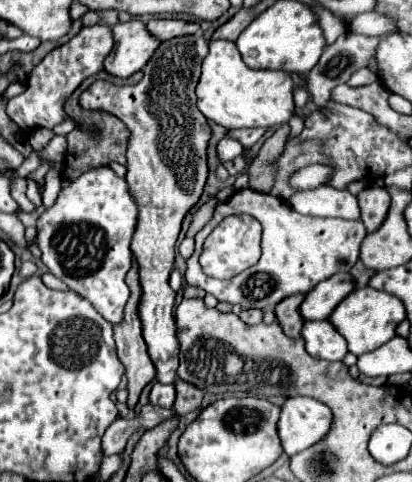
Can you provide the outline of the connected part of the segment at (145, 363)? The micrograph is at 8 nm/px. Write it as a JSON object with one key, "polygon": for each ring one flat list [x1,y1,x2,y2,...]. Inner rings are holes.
{"polygon":[[136,256,132,258,132,270,126,274,126,284,130,288,130,298,126,302,126,308,124,308,124,318,118,326,114,326,114,338,116,338,116,348,118,348,118,358,122,360,122,364,126,366,126,378,128,378,128,408,134,408,138,398,140,398,140,392,142,388,154,380,154,366,152,366,152,360,148,358,148,352,146,352,146,342,144,342,144,336,142,336,142,322,140,322,140,316,138,316,138,304,140,304,140,294,142,294,142,288,140,288,140,278,138,278,138,262,136,262]]}

